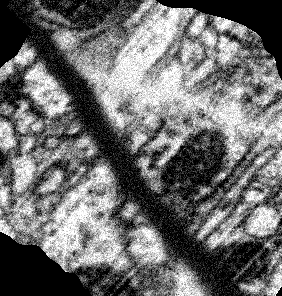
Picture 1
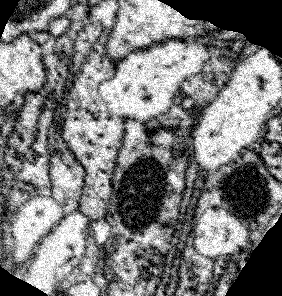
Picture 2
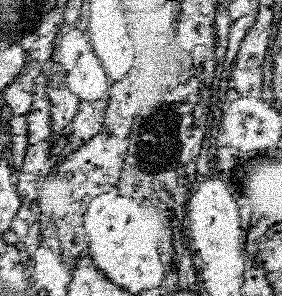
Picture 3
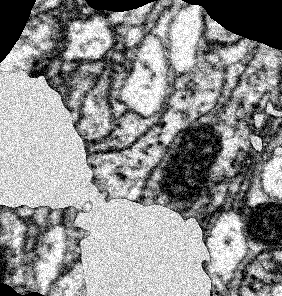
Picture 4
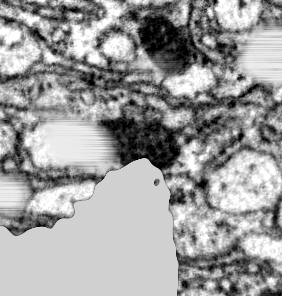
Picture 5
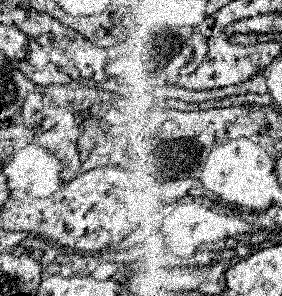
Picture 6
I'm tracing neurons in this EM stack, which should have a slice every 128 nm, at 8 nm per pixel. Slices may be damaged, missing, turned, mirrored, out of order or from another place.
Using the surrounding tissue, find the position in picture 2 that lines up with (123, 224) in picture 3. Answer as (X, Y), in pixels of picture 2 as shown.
(140, 90)

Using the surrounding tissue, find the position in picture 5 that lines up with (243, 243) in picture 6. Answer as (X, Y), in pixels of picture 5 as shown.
(48, 221)

